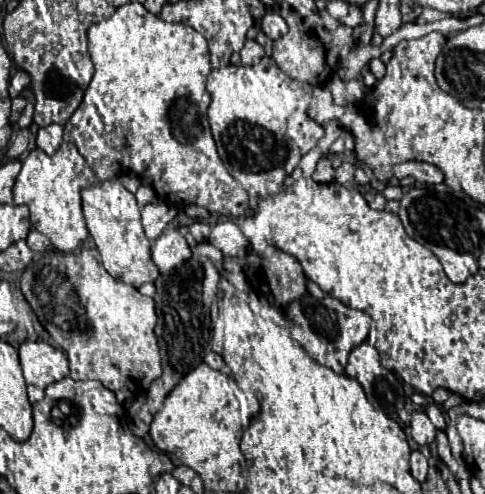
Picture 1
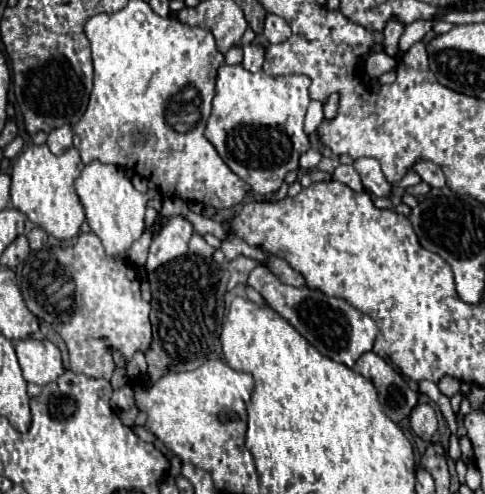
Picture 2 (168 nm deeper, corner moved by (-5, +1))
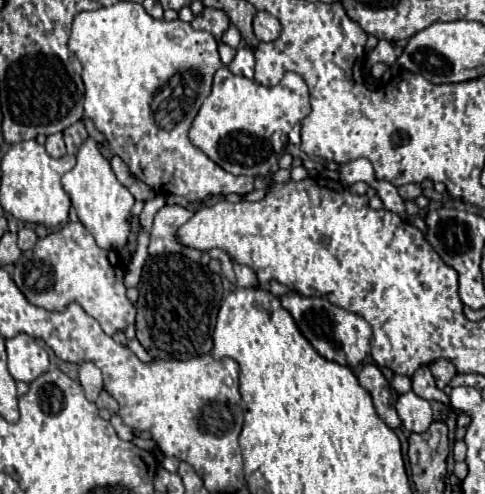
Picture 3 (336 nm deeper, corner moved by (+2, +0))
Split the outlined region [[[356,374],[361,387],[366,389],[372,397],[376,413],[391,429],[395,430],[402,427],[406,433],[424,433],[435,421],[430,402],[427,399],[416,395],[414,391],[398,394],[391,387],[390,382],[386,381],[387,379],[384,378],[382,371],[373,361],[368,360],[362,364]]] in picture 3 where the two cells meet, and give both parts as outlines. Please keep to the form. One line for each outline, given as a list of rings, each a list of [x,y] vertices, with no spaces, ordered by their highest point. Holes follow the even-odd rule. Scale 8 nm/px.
[[[368,360],[358,368],[356,374],[361,387],[372,397],[378,416],[391,429],[401,428],[402,420],[395,409],[399,394],[391,387],[390,382],[386,381],[380,368],[373,361]]]
[[[414,391],[399,394],[395,409],[406,433],[424,433],[435,421],[430,402]]]

